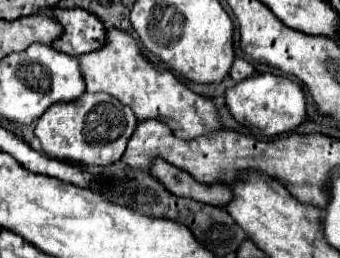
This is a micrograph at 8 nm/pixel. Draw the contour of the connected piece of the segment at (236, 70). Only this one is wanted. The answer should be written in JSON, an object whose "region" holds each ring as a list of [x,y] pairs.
{"region":[[[236,57],[234,59],[234,63],[232,63],[232,69],[230,69],[230,77],[232,77],[232,81],[242,81],[242,79],[246,79],[246,77],[250,77],[254,73],[254,67],[248,63],[248,61],[244,61],[244,59],[240,59],[240,57]]]}

